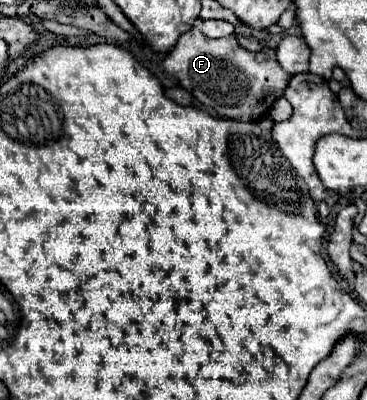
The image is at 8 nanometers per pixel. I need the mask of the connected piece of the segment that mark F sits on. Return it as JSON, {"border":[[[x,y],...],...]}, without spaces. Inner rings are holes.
{"border":[[[194,26],[186,34],[182,34],[182,38],[178,38],[174,48],[170,48],[164,58],[164,70],[170,72],[198,102],[210,106],[222,118],[234,120],[258,120],[260,116],[264,116],[272,108],[272,104],[282,96],[282,90],[290,80],[290,74],[280,68],[276,52],[272,48],[270,52],[266,48],[262,52],[250,52],[238,44],[236,34],[226,38],[208,38]]]}

